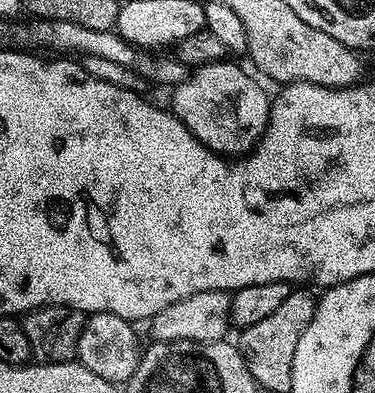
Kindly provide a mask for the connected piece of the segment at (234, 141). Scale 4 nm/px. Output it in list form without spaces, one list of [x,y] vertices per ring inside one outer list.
[[[228,59],[217,60],[214,64],[201,64],[192,69],[172,89],[171,111],[191,130],[191,134],[195,134],[195,138],[199,138],[199,142],[203,142],[203,146],[222,156],[241,158],[261,141],[269,121],[271,96],[265,93],[260,84],[262,81],[256,75],[248,76],[239,65],[229,63]]]

